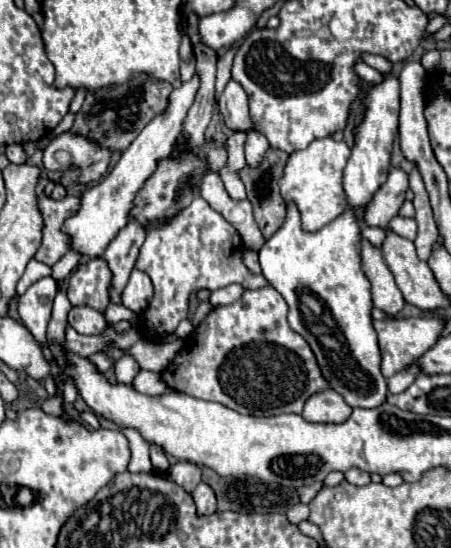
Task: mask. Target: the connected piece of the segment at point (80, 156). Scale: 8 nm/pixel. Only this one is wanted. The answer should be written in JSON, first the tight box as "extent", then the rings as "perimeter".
{"extent":[47,131,111,183],"perimeter":[[[65,131],[57,137],[51,137],[47,149],[67,151],[71,155],[71,163],[75,163],[75,167],[79,167],[81,171],[81,177],[79,177],[81,183],[97,181],[109,169],[111,149],[103,147],[97,139],[91,139],[75,131]]]}

